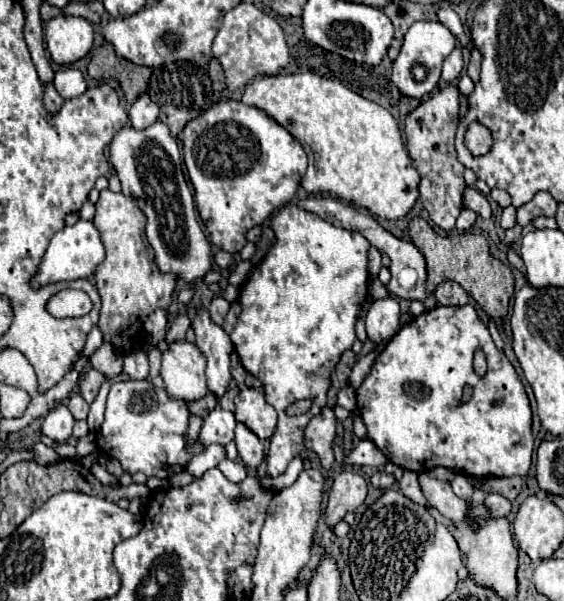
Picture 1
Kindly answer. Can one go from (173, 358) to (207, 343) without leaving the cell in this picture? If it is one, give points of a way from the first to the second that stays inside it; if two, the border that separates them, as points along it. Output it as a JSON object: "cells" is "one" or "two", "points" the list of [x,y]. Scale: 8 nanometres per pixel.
{"cells":"two","points":[[195,342],[196,347],[204,353],[207,359],[205,376],[209,392]]}

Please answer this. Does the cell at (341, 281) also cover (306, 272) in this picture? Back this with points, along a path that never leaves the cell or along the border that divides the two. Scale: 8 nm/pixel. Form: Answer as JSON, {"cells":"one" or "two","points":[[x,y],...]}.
{"cells":"one","points":[[340,282]]}

